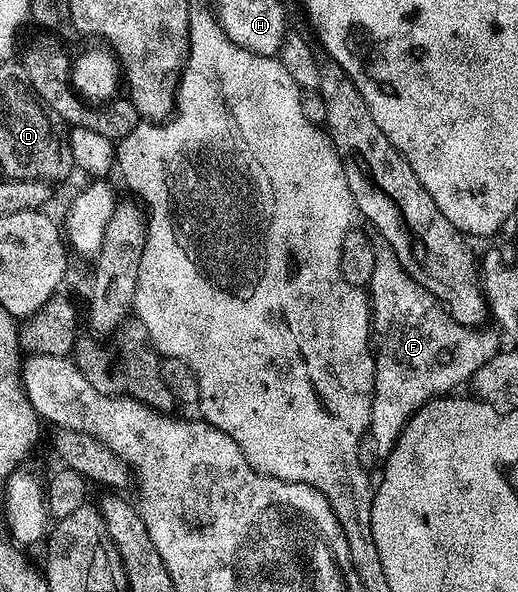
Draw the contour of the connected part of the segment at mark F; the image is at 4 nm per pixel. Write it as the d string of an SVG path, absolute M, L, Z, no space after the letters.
M373 236L375 246L375 274L367 295L371 301L371 347L375 362L375 386L373 387L373 405L369 419L368 435L373 436L377 452L381 458L388 458L391 450L397 445L405 423L431 400L444 398L461 383L472 381L473 376L499 350L499 344L491 333L481 328L468 328L455 318L429 293L419 282L415 282L403 270L395 250L382 236Z

